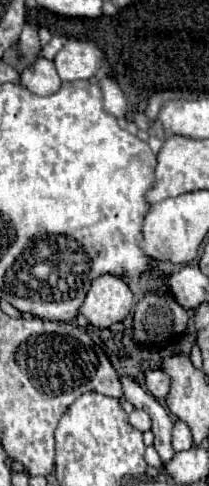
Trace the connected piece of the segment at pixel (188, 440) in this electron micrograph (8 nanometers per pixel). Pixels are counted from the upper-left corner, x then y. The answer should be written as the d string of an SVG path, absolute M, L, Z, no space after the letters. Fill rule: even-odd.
M177 420L175 428L173 428L173 448L175 448L175 452L189 450L191 446L193 446L193 438L191 438L189 426L185 422Z

